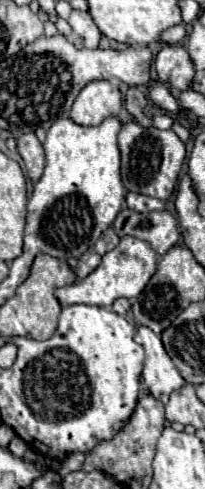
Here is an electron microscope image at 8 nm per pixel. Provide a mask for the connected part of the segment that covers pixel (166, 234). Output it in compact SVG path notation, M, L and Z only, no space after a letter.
M122 209L116 217L116 233L118 237L132 235L142 241L148 241L158 255L164 255L180 239L178 221L166 209L152 211L146 215L130 209Z

